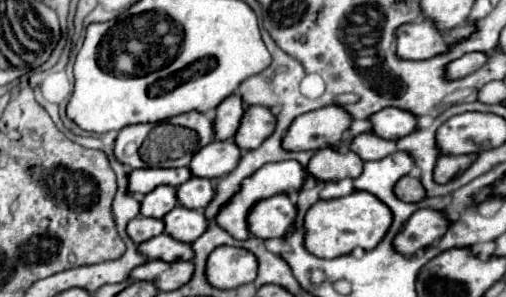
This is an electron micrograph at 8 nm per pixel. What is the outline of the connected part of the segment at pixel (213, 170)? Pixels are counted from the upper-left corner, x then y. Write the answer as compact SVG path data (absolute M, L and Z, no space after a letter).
M227 139L227 141L213 141L205 145L205 149L199 149L191 163L191 175L193 177L205 177L205 179L219 179L227 173L231 173L237 167L239 161L239 147Z

